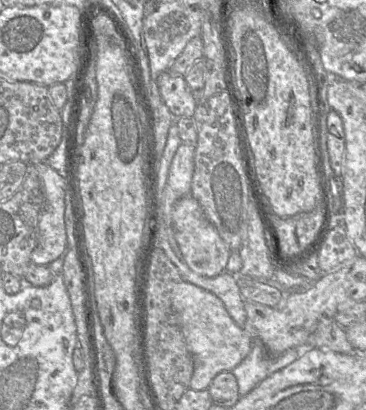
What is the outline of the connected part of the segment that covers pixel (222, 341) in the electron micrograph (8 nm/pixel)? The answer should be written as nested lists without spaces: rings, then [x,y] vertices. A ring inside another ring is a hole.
[[[182,281],[172,291],[172,307],[181,328],[194,371],[189,388],[200,391],[209,388],[213,378],[240,364],[251,350],[251,337],[231,318],[223,302],[213,293]]]

